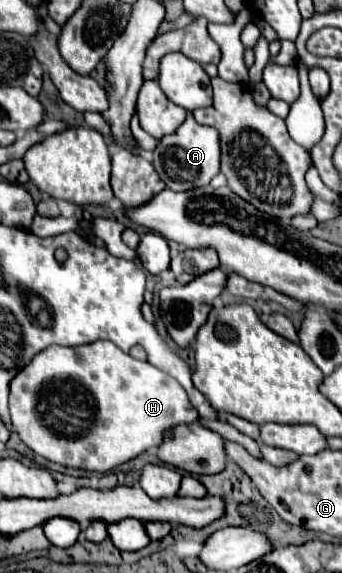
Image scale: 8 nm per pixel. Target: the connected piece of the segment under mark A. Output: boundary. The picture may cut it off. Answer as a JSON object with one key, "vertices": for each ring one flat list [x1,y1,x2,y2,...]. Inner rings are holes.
{"vertices":[[192,116,172,136,164,136,154,150,154,168,164,178,170,190,192,190,196,186,208,186,210,180,220,172,220,144,218,134,210,126,196,124]]}

